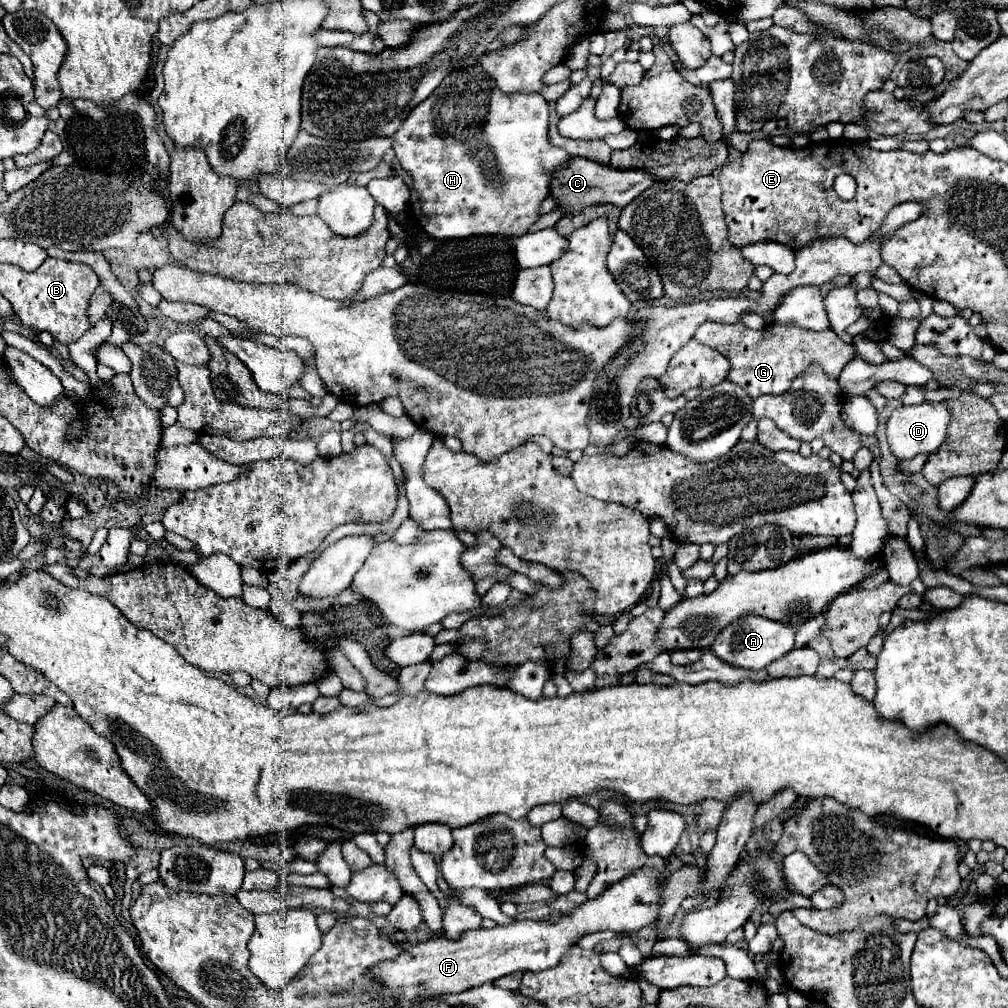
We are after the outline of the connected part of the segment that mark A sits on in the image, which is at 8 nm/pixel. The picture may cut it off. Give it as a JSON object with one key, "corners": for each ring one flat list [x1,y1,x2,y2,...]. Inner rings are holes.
{"corners":[[745,616,745,620,737,620,729,624,723,632,719,632,719,636,711,646,711,652,731,666,745,668,745,670,761,670,771,662,775,662,777,658,781,658,783,654,793,650,795,632,797,632,795,626,779,624,761,616]]}

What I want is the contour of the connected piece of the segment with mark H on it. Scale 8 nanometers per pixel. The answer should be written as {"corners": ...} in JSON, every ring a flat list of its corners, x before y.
{"corners":[[473,64,471,68,451,72,439,84,439,88,435,88,435,92,427,100,423,100,417,108,413,108,411,116,407,116,405,122,401,124,399,132,393,134,393,138,395,138,393,150,397,154,397,160,399,160,401,168,407,170,413,176,411,212,417,218,417,222,425,228,425,232,433,238,439,238,439,240,443,240,443,238,485,236,485,234,495,234,495,236,499,236,499,234,501,236,521,236,521,234,525,234,529,230,529,226,539,218,541,202,549,196,551,172,557,168,557,164,563,164,563,160,569,158,569,154,563,148,555,148,549,142,547,122,549,122,549,104,541,94,503,94,503,92,499,92,499,88,491,80,491,76,487,76,487,72,483,72,483,68,479,68,479,64]]}

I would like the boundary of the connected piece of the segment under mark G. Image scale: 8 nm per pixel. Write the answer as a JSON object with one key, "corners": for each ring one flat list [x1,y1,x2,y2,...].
{"corners":[[705,322,697,328,695,340,701,344,707,344,721,352,729,364,731,370,727,374,727,380,741,386,751,400,763,394,783,394,791,388,793,378,807,368,807,364,819,362,823,364,825,372,829,376,839,376,847,360,853,358,853,346,841,340,833,330,813,332,803,328,791,328,781,324,769,324,761,330,751,330,745,324,719,324,719,322]]}

